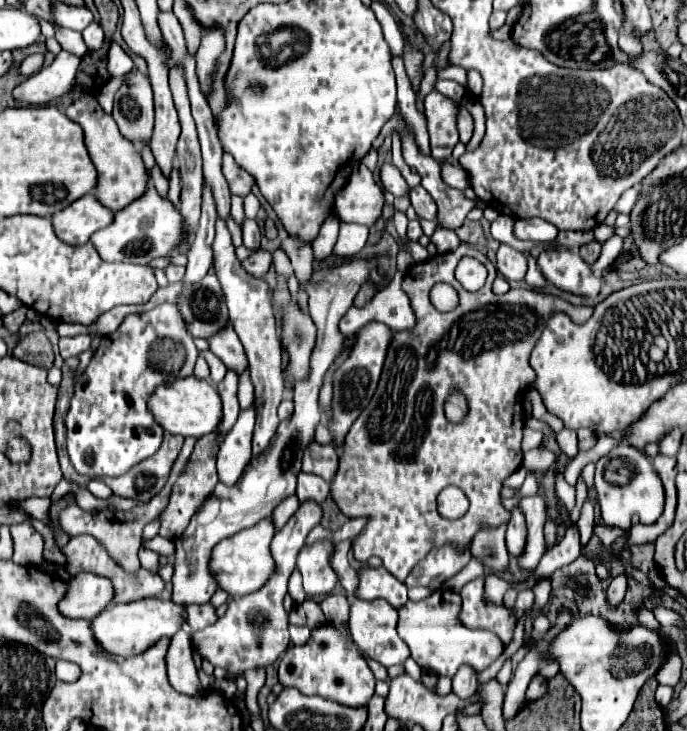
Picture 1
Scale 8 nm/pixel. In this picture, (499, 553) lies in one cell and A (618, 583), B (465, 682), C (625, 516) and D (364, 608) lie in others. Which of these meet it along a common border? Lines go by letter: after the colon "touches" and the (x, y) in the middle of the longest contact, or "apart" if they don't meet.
A: apart
B: apart
C: apart
D: apart

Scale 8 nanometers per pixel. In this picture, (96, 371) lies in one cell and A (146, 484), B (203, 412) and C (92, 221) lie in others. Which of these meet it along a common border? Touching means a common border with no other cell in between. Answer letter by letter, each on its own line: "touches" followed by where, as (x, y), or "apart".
A: touches (139, 461)
B: touches (151, 393)
C: apart

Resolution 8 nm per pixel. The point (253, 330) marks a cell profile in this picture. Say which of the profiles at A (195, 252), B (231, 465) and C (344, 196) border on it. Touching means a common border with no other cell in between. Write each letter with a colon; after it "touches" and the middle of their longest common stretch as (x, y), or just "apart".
A: touches (212, 242)
B: touches (254, 426)
C: apart

